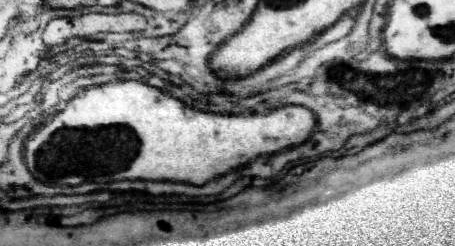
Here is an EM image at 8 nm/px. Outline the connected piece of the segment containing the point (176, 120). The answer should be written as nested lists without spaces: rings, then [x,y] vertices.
[[[112,80],[108,84],[92,86],[92,88],[82,90],[78,96],[74,96],[68,102],[68,106],[62,112],[54,114],[52,120],[38,126],[38,130],[34,130],[28,138],[28,142],[26,142],[26,154],[24,156],[26,156],[26,164],[28,164],[28,170],[32,172],[32,176],[38,178],[40,182],[52,184],[52,186],[78,186],[82,182],[116,182],[116,180],[136,180],[136,178],[140,178],[140,180],[188,182],[188,184],[202,186],[202,184],[210,182],[216,176],[222,176],[222,174],[226,174],[234,168],[240,168],[240,166],[248,164],[254,158],[270,156],[270,154],[282,152],[286,148],[292,148],[292,146],[298,146],[298,144],[306,142],[312,136],[314,126],[316,126],[316,116],[314,116],[312,110],[308,110],[304,106],[282,106],[282,108],[270,110],[268,114],[212,114],[212,112],[202,112],[202,110],[196,110],[192,106],[186,106],[182,100],[178,100],[172,94],[162,92],[162,90],[158,90],[150,84],[144,84],[144,82],[138,82],[138,80]]]

